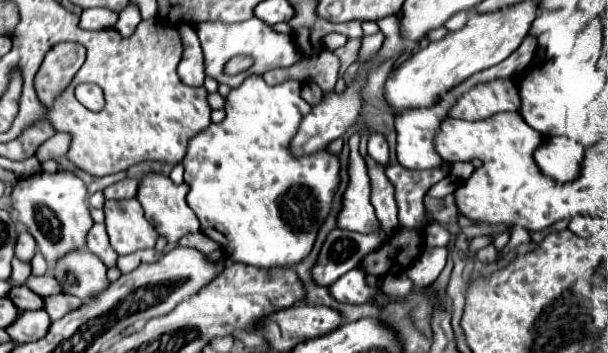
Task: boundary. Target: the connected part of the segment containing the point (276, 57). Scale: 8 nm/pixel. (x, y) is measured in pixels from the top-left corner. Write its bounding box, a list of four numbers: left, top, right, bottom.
[195,18,301,88]

